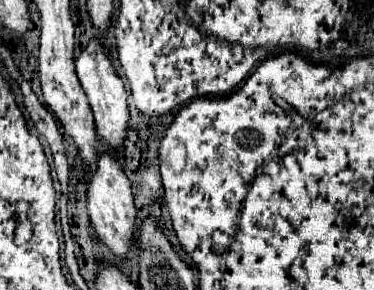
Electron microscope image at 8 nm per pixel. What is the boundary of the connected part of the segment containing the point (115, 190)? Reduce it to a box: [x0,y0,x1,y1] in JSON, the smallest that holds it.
[87,152,137,258]

